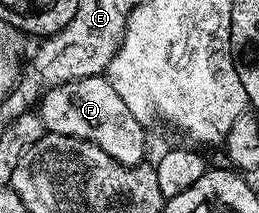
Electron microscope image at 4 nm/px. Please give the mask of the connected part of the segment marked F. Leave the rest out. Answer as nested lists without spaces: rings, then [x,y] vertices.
[[[105,75],[82,77],[68,81],[67,84],[47,87],[41,93],[36,111],[42,118],[42,126],[46,132],[90,140],[121,164],[141,164],[147,159],[147,129],[132,114],[132,110],[128,110],[128,106]]]

